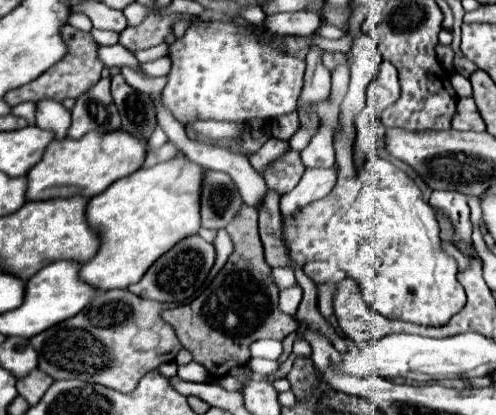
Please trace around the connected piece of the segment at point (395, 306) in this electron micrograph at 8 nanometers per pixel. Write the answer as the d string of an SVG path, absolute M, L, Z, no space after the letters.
M377 146L374 148L374 154L370 154L370 156L368 156L368 160L366 160L364 168L362 168L362 170L358 170L358 168L356 168L356 180L354 180L354 178L348 178L348 190L338 190L338 188L336 188L336 186L338 186L338 182L340 182L340 174L344 174L340 168L338 168L337 171L340 171L337 175L337 183L327 196L330 196L330 194L336 190L336 194L338 194L338 198L340 198L340 204L338 204L338 208L334 210L334 214L328 218L328 222L326 222L326 228L324 228L324 246L322 246L322 256L326 256L324 260L327 260L328 258L334 258L334 260L338 260L338 266L340 266L344 272L346 272L346 276L354 278L354 280L360 284L360 293L364 302L368 304L368 306L372 306L372 308L374 308L378 314L386 316L386 318L400 318L400 320L406 320L406 322L424 324L424 326L442 326L442 324L446 324L446 322L448 322L448 320L450 320L450 318L452 318L452 316L454 316L454 314L456 314L456 312L458 312L458 310L464 306L464 302L466 302L466 294L464 294L464 288L462 288L462 286L458 284L458 280L456 280L456 270L458 270L458 264L456 264L456 260L454 260L452 256L448 256L446 252L442 252L442 248L440 248L440 226L438 226L438 220L436 220L436 216L434 216L434 210L430 208L430 204L426 204L426 202L422 200L422 192L420 192L420 188L416 186L416 182L414 182L414 180L412 180L412 178L410 178L406 172L402 172L400 168L396 168L396 166L394 166L390 160L384 160L384 158L380 158L380 156L378 156Z

